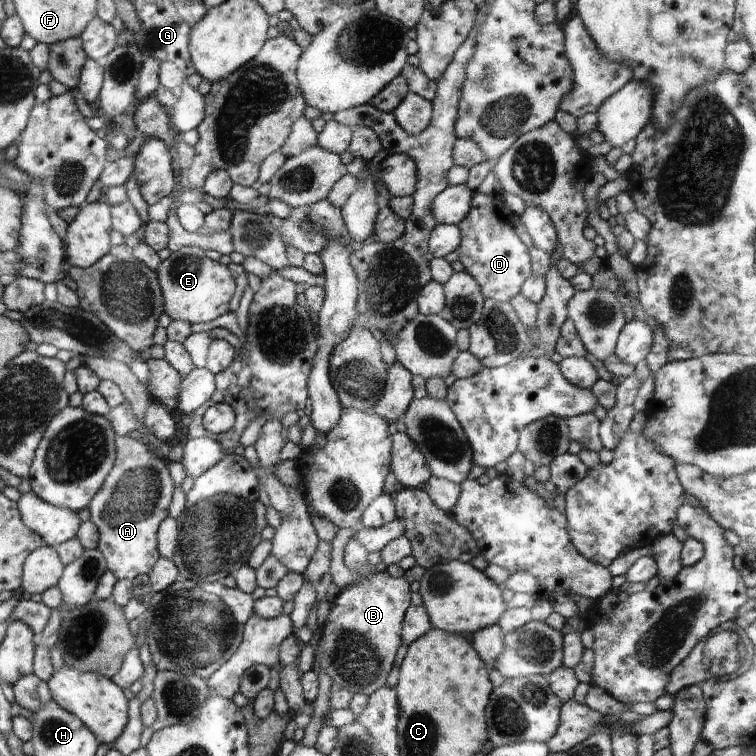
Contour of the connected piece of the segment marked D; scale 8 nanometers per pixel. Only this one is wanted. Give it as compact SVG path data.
M476 192L471 212L457 224L461 241L456 251L465 271L479 281L485 299L509 302L519 295L531 276L536 276L536 268L532 268L532 248L524 246L512 230L512 224L508 222L512 220L512 212L508 212L504 200L496 196L498 194L488 198L488 195Z

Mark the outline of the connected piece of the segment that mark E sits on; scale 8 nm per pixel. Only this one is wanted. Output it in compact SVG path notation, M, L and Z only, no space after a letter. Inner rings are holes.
M183 246L161 261L156 272L159 272L160 284L163 284L165 313L172 320L183 320L191 325L207 323L228 312L234 294L234 276L226 265L208 260L200 248Z

